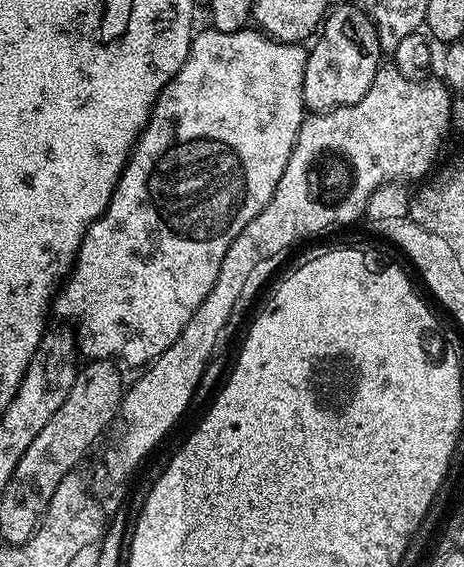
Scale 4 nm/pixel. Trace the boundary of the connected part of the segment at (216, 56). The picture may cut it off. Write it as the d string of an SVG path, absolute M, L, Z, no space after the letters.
M213 28L199 29L197 33L190 39L190 55L186 58L186 62L180 68L180 72L176 72L176 76L170 80L160 92L160 96L156 100L156 104L150 113L148 124L142 130L142 134L134 143L134 148L130 152L130 159L126 161L125 168L122 169L120 180L116 184L116 188L112 192L112 196L108 200L108 208L98 217L88 228L88 232L84 232L84 240L80 244L78 254L74 257L74 265L70 268L68 277L61 283L60 289L52 298L52 314L58 318L67 318L70 322L78 325L76 329L76 346L80 351L81 357L86 360L119 360L118 358L126 358L126 362L130 366L145 367L147 364L155 362L166 349L172 345L184 332L184 324L188 324L188 320L192 320L192 316L196 312L196 308L200 308L200 304L204 304L204 298L208 296L208 292L212 292L212 284L216 284L216 276L220 276L220 264L224 264L224 252L228 252L228 248L232 244L232 240L236 240L236 236L240 236L240 232L244 232L244 228L255 218L255 216L266 207L268 200L272 198L272 192L276 190L276 184L280 182L280 176L284 174L284 168L288 164L288 156L292 156L292 148L296 144L296 136L302 127L302 119L307 113L306 101L304 100L304 68L306 67L307 47L301 42L278 42L269 34L262 33L258 28L247 28L237 30L236 32L220 32Z

